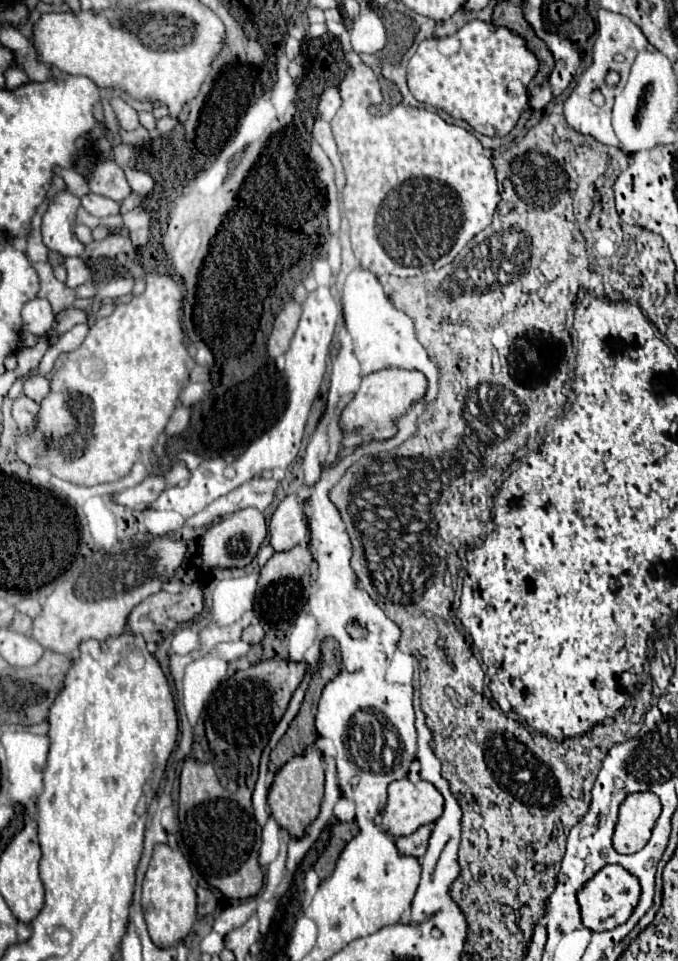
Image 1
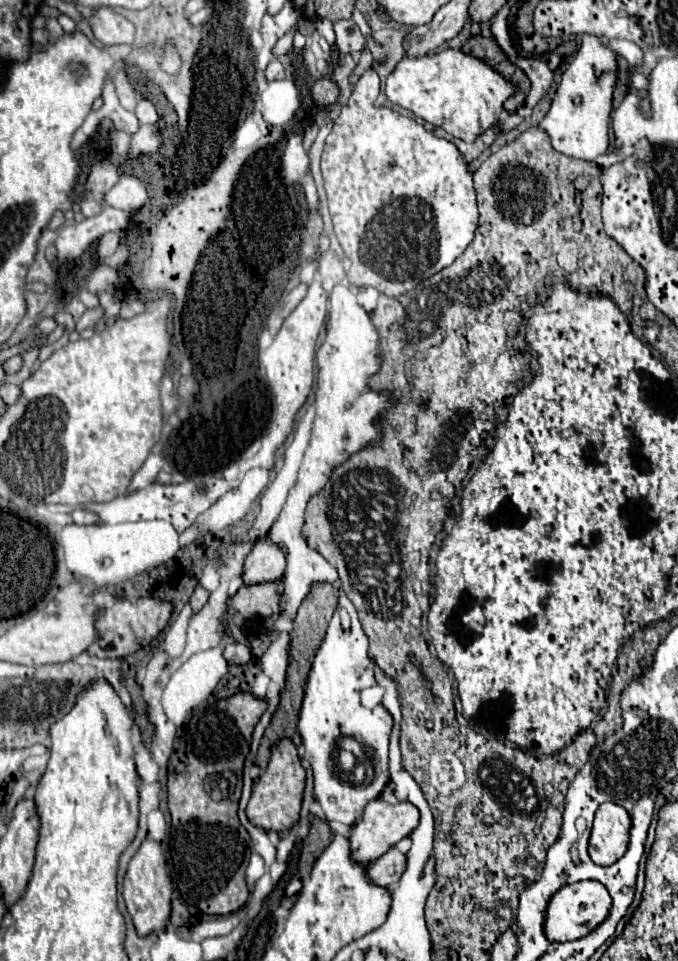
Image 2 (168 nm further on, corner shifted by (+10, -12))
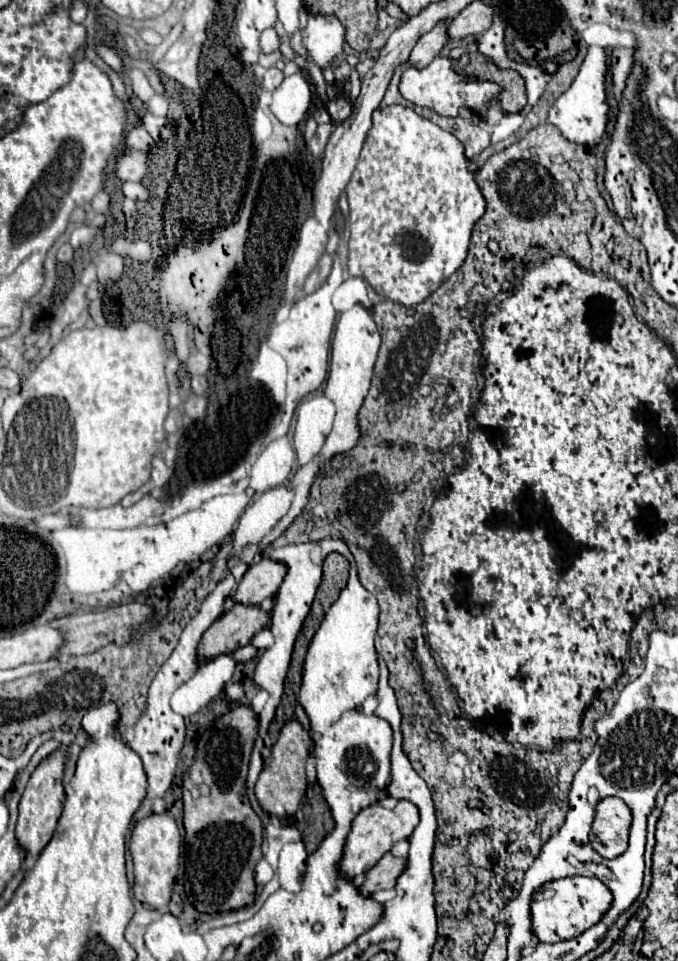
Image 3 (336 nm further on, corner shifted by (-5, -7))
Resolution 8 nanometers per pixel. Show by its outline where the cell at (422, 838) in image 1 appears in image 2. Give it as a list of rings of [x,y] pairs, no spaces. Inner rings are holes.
[[[390,848],[384,856],[372,862],[366,872],[370,882],[382,888],[390,888],[392,884],[396,884],[396,880],[400,880],[404,868],[406,868],[406,854],[402,854],[398,848]]]

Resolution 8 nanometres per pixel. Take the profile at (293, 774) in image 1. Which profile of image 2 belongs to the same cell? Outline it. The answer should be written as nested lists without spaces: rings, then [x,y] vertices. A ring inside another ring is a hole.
[[[282,738],[272,746],[272,756],[268,762],[266,772],[254,782],[252,786],[252,796],[246,808],[246,816],[254,826],[260,826],[264,830],[288,830],[298,822],[300,816],[300,802],[302,802],[302,792],[304,792],[304,780],[306,772],[300,764],[296,746],[292,744],[290,738]]]

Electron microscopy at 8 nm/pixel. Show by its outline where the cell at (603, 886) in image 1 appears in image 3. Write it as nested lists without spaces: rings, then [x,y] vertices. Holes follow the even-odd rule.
[[[565,877],[559,881],[545,883],[533,895],[533,903],[531,903],[533,933],[543,943],[557,943],[557,941],[579,937],[583,931],[599,923],[599,919],[611,909],[611,903],[613,903],[613,895],[609,887],[599,879]]]

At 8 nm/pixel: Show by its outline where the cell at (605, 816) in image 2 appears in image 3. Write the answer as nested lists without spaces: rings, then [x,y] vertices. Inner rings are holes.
[[[605,797],[597,805],[595,821],[591,827],[591,845],[605,857],[615,859],[627,851],[631,829],[631,809],[619,797]]]

